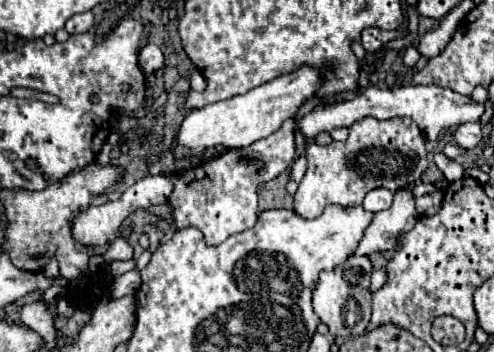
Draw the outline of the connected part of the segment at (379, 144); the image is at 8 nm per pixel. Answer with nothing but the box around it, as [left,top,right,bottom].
[295,118,429,220]

